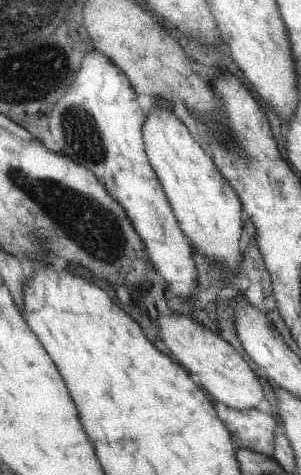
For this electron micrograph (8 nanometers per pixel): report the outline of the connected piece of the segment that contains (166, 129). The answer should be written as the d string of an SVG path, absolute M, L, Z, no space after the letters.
M156 100L151 106L149 113L147 113L141 130L144 151L149 165L158 178L159 185L172 208L179 229L187 237L192 250L200 254L200 256L213 258L214 262L222 266L224 274L227 272L225 276L230 277L234 281L242 282L240 263L244 259L243 254L239 251L237 240L239 240L239 236L241 236L243 231L244 222L241 222L241 218L244 215L242 204L239 202L237 194L226 182L225 177L219 174L211 158L203 154L199 143L189 135L189 130L185 125L175 119L171 107Z

